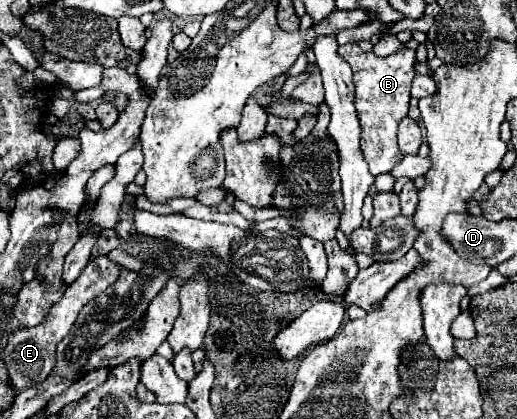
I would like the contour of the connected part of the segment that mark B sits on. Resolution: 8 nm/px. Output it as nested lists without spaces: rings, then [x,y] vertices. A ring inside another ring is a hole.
[[[347,43],[339,47],[339,55],[343,55],[353,69],[355,107],[361,121],[361,149],[365,161],[373,175],[389,173],[395,167],[395,163],[403,159],[403,153],[397,147],[397,127],[409,109],[409,89],[415,77],[415,51],[403,47],[393,55],[381,59],[375,57],[371,51],[361,51],[357,43]]]

